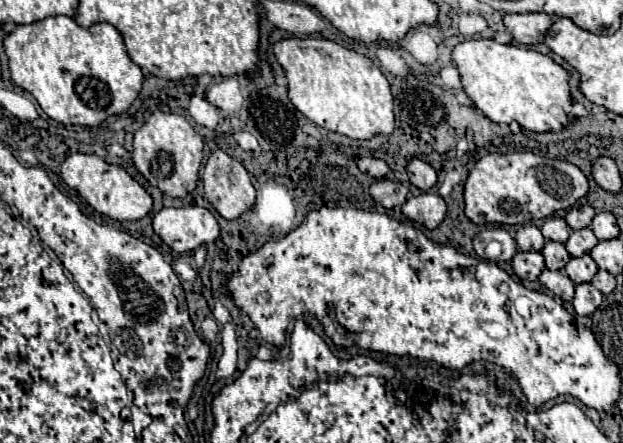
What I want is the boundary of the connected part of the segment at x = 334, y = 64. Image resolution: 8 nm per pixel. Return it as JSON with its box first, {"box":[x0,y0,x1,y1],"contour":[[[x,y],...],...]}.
{"box":[275,36,395,140],"contour":[[[311,36],[281,40],[275,44],[275,56],[287,72],[291,102],[317,126],[353,140],[369,140],[377,134],[389,136],[393,132],[395,102],[389,82],[367,56]]]}

